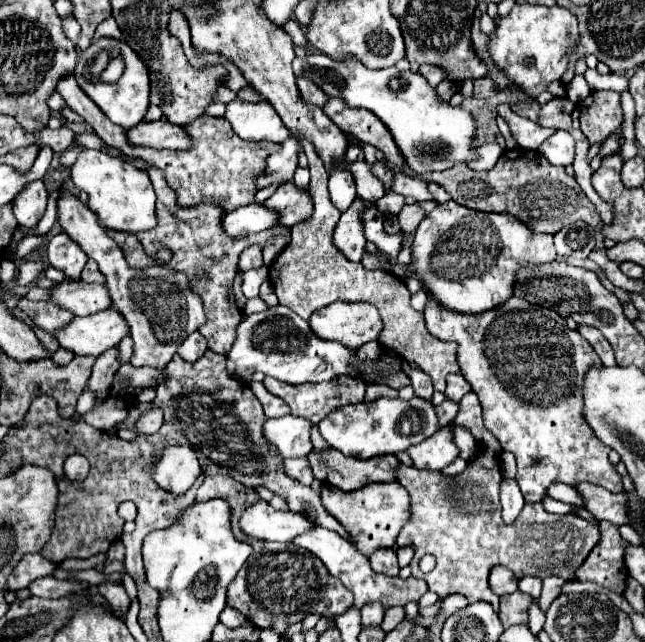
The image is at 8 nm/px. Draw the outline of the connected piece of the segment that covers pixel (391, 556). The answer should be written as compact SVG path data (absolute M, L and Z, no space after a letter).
M381 548L377 552L373 552L369 556L371 560L371 568L375 572L381 572L385 576L397 576L399 574L399 566L397 566L397 556L391 548Z

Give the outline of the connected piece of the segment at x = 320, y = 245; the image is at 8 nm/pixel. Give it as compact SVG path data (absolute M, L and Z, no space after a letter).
M303 138L299 142L309 158L309 196L313 202L313 214L305 222L299 222L291 228L289 246L269 266L269 280L279 298L279 304L291 308L307 321L315 310L321 310L337 300L373 304L383 320L383 328L377 336L379 346L389 352L395 352L401 360L425 370L433 380L433 388L445 392L445 376L461 372L457 364L457 344L441 342L429 334L429 330L425 328L423 312L411 308L411 294L397 276L385 270L367 270L361 262L349 262L333 246L333 230L339 222L341 212L329 200L327 170L319 154L313 150L311 142L305 142Z

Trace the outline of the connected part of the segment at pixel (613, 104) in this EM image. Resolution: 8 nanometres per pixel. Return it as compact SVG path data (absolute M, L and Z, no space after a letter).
M613 90L591 92L581 100L581 132L589 144L603 142L623 122L623 110L619 94Z

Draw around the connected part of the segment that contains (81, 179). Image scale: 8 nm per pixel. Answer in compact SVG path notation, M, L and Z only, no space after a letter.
M81 148L79 158L71 166L71 180L77 188L89 194L87 206L97 212L99 220L111 230L143 232L157 226L155 218L155 190L149 176L125 160L105 160L99 150Z

